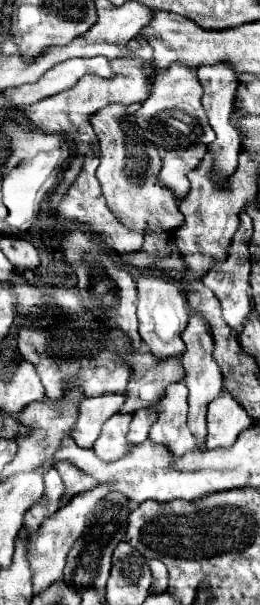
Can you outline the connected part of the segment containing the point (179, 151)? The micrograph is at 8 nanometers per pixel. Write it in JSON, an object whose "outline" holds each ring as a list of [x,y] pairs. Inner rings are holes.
{"outline":[[[205,144],[189,146],[189,148],[169,148],[165,150],[163,164],[159,170],[161,182],[173,190],[177,198],[187,196],[189,192],[189,178],[187,174],[201,162],[203,152],[207,151]]]}

